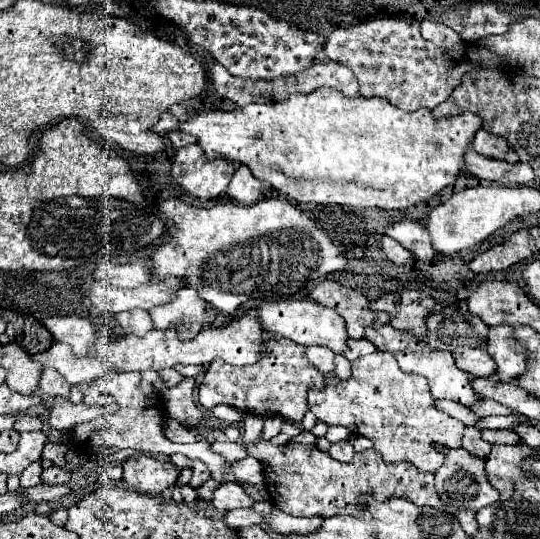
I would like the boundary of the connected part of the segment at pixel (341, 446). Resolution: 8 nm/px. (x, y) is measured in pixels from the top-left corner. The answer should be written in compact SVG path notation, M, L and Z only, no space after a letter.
M342 440L342 442L332 444L328 454L338 462L350 462L354 458L354 448L352 448L352 444L348 440Z

